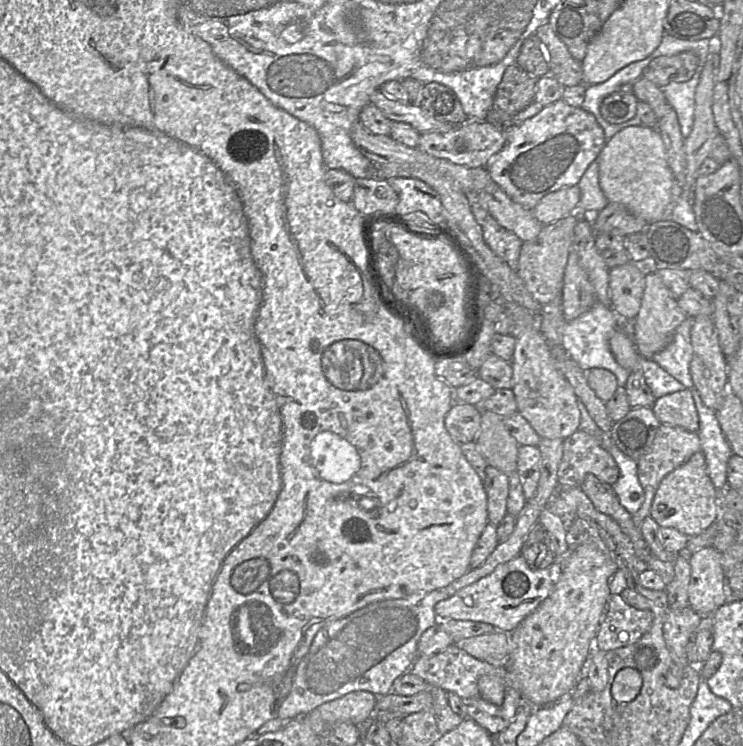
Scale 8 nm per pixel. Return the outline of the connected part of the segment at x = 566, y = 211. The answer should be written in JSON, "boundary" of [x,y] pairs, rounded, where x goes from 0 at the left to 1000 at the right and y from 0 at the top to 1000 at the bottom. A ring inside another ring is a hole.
{"boundary":[[[778,248],[760,251],[732,263],[715,280],[728,300],[739,300],[779,282],[781,252]]]}

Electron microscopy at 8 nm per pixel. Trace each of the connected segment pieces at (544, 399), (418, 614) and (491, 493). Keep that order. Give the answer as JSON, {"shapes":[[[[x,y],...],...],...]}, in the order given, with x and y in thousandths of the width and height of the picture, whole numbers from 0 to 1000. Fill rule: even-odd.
{"shapes":[[[[676,395],[665,405],[677,412],[677,418],[684,425],[685,449],[694,454],[688,481],[690,495],[688,521],[693,529],[696,554],[715,568],[728,587],[759,590],[779,576],[782,563],[779,535],[770,517],[747,492],[742,464],[721,438],[724,425]]],[[[596,788],[561,794],[540,803],[499,808],[435,838],[401,890],[393,922],[377,945],[374,961],[394,964],[410,958],[472,928],[525,930],[530,912],[553,899],[568,850],[588,836],[585,811],[606,800]]],[[[659,623],[655,637],[646,638],[655,662],[657,701],[670,704],[682,689],[685,664],[685,638]]]]}

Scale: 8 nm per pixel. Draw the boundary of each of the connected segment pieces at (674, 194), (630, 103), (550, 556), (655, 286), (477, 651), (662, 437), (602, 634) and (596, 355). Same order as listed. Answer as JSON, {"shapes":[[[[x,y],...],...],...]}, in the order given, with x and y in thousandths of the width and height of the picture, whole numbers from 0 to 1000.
{"shapes":[[[[849,169],[817,188],[805,212],[808,249],[822,272],[832,272],[871,300],[898,295],[911,264],[918,263],[915,249],[900,218],[891,184],[883,170]]],[[[843,118],[814,130],[808,141],[808,153],[818,165],[836,166],[856,155],[859,137]]],[[[723,701],[713,710],[700,744],[717,764],[739,761],[747,753],[747,744],[740,735],[740,724],[728,702]]],[[[880,361],[867,362],[868,386],[861,416],[853,428],[853,458],[859,472],[868,480],[895,468],[904,457],[911,440],[926,426]]],[[[659,849],[623,857],[612,865],[642,885],[662,891],[681,891],[686,854],[682,849]]],[[[895,568],[887,571],[876,602],[856,618],[859,642],[867,658],[864,678],[856,689],[851,690],[856,705],[860,706],[867,696],[875,692],[878,672],[888,646],[942,602],[943,592],[939,579],[927,579],[918,574]]],[[[821,798],[801,855],[802,869],[818,874],[847,866],[864,855],[878,832],[875,816],[859,818],[843,810],[834,798]]],[[[803,403],[791,417],[762,432],[754,464],[786,499],[799,493],[817,495],[829,504],[832,516],[840,519],[848,500],[829,484],[820,462],[820,454],[833,436],[828,416]]]]}

